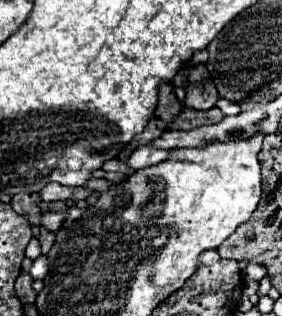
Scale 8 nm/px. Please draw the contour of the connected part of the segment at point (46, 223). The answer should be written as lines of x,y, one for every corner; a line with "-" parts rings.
45,212
41,216
41,226
47,230
55,230
57,226
61,226
61,220
65,220
65,214
61,212

